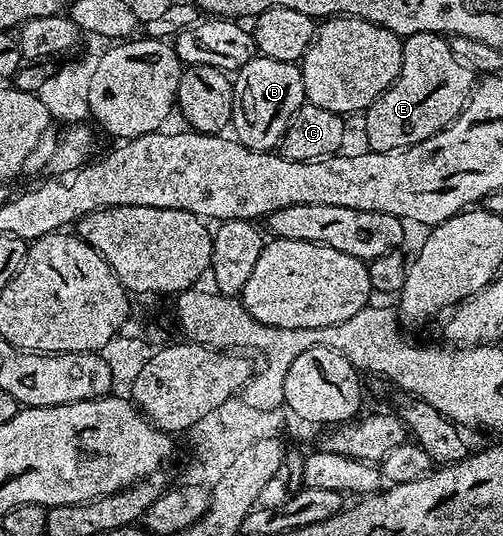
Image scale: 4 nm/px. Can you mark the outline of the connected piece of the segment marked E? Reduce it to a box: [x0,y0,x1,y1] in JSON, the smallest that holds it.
[364,32,474,150]

